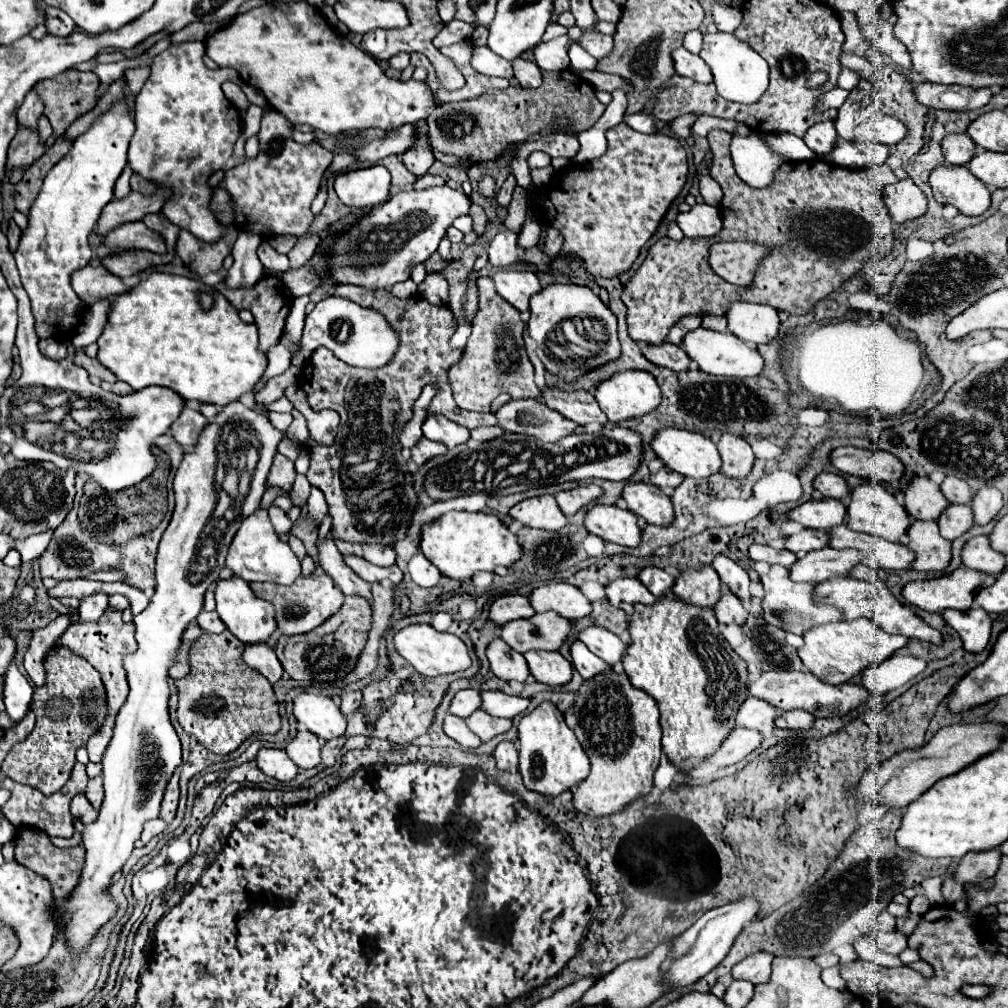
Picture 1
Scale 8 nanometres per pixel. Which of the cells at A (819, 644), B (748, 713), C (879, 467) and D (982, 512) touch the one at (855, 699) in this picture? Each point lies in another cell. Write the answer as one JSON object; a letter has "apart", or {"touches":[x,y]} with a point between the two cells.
{"A":{"touches":[824,680]},"B":{"touches":[764,701]},"C":"apart","D":"apart"}

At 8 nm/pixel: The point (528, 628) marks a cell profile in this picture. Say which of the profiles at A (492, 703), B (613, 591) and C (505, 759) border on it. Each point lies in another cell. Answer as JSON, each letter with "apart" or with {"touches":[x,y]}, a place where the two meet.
{"A":"apart","B":"apart","C":"apart"}

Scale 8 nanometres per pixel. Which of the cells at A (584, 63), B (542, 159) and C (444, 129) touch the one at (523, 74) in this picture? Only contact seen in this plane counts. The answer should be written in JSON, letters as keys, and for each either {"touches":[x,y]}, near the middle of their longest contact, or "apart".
{"A":"apart","B":"apart","C":{"touches":[535,87]}}

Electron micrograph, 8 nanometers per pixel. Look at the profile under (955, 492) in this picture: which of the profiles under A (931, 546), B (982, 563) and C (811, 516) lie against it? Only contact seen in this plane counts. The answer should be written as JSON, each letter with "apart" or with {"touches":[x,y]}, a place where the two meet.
{"A":"apart","B":"apart","C":"apart"}

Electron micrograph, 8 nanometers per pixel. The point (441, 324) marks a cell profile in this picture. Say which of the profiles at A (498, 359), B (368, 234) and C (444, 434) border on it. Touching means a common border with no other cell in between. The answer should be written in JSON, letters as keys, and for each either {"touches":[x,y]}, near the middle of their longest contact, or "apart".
{"A":{"touches":[452,390]},"B":{"touches":[364,287]},"C":{"touches":[449,419]}}

